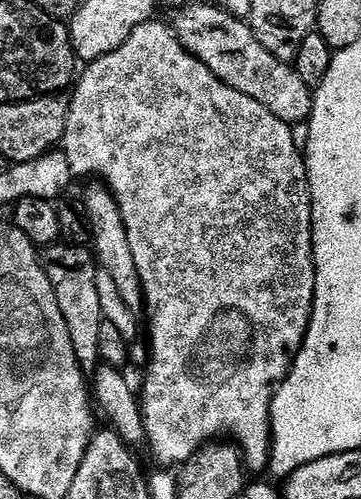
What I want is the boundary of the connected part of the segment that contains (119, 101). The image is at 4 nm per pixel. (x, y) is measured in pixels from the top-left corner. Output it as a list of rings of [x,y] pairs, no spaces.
[[[159,20],[134,28],[122,48],[83,67],[70,94],[63,153],[70,160],[73,175],[97,174],[112,191],[124,216],[124,226],[140,273],[147,309],[152,309],[152,363],[146,366],[141,413],[159,465],[170,468],[188,462],[211,441],[231,438],[245,452],[245,467],[252,473],[271,465],[272,398],[304,344],[316,300],[316,265],[312,255],[312,190],[308,187],[305,155],[296,147],[293,127],[278,120],[270,108],[228,86],[190,53],[176,37],[175,29]]]

